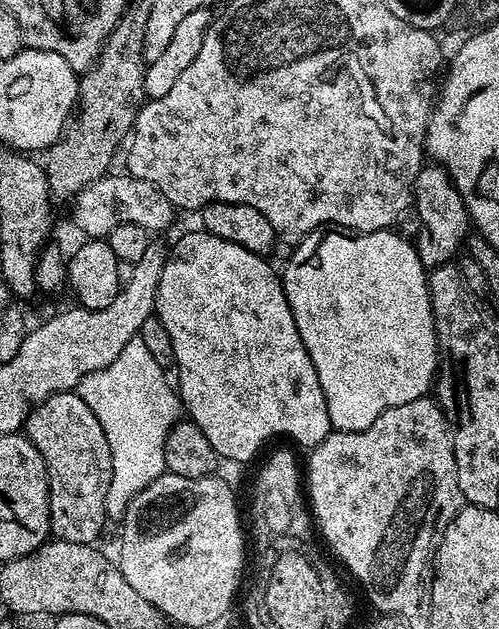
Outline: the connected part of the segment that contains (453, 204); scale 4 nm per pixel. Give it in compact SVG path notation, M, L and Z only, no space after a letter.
M430 163L422 167L413 187L415 211L419 218L419 230L415 237L415 247L426 270L432 270L440 264L450 263L458 255L457 247L466 243L471 232L469 211L454 186L449 173L440 164Z

